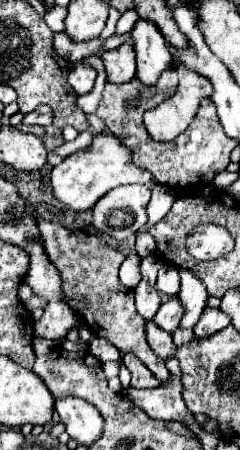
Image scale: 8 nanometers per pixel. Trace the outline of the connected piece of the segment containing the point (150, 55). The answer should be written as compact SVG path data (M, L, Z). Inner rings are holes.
M143 18L133 26L131 40L137 56L137 78L151 86L163 70L171 68L169 46L165 46L165 38L161 38L157 26L153 26L153 22L143 22Z

